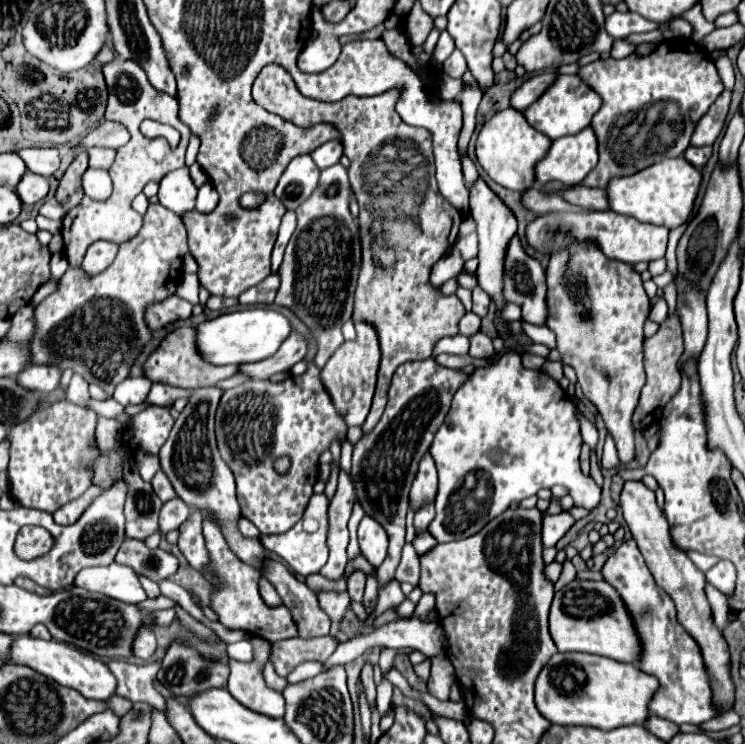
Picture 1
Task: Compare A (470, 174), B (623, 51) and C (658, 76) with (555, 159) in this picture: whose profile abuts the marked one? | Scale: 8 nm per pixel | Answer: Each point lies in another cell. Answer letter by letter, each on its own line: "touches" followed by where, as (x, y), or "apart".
A: apart
B: apart
C: touches (597, 151)

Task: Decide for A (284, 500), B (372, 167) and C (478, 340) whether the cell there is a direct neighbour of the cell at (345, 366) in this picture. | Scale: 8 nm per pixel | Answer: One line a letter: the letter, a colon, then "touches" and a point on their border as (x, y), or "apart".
A: touches (331, 399)
B: touches (379, 363)
C: apart

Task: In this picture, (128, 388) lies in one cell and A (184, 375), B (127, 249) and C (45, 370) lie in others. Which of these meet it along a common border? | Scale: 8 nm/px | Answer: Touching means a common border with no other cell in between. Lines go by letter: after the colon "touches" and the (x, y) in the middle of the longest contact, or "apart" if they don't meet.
A: touches (148, 379)
B: touches (117, 384)
C: apart

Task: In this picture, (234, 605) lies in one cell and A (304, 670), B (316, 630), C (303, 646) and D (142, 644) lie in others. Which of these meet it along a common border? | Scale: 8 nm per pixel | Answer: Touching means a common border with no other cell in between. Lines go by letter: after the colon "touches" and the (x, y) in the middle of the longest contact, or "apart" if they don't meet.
A: apart
B: touches (292, 618)
C: touches (284, 639)
D: apart

